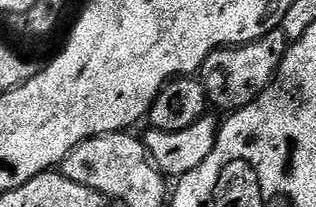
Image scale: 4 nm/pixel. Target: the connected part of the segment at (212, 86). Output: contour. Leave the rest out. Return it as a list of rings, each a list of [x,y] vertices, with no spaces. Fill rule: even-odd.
[[[279,29],[244,46],[225,46],[210,52],[198,71],[198,81],[204,87],[204,95],[209,103],[223,112],[235,112],[256,101],[280,70],[289,45],[290,39],[285,36],[283,29]]]

